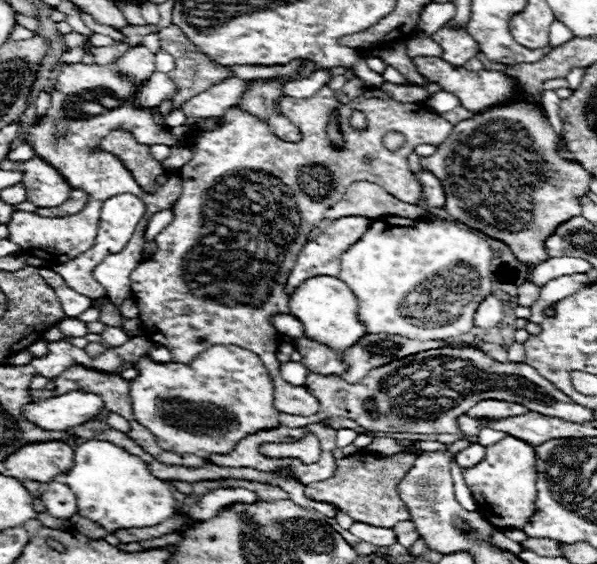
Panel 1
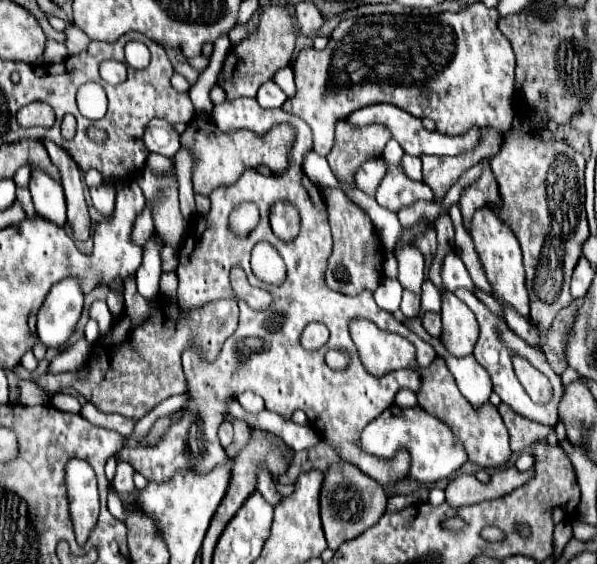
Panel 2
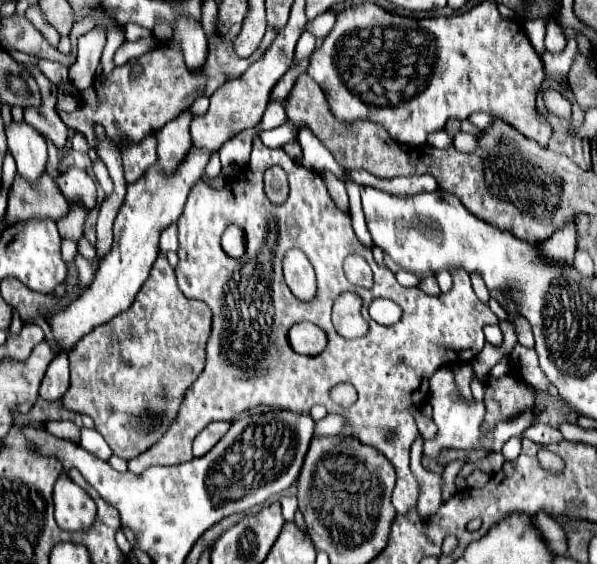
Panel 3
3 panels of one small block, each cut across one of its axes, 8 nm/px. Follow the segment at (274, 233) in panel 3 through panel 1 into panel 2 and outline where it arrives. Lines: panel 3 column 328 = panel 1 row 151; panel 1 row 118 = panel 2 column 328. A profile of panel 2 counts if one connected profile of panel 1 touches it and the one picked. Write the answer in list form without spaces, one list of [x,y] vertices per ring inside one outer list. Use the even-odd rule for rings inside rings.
[[[236,98],[226,100],[218,106],[214,106],[212,122],[222,130],[250,130],[256,132],[256,136],[268,134],[278,124],[292,124],[296,132],[296,140],[288,156],[288,168],[280,174],[260,176],[256,170],[246,170],[244,176],[228,186],[228,188],[216,188],[210,194],[212,208],[204,216],[202,230],[200,220],[194,222],[190,234],[186,236],[184,244],[178,250],[180,264],[178,264],[178,304],[188,308],[204,306],[206,302],[220,300],[220,298],[236,298],[230,282],[228,272],[234,266],[244,268],[244,272],[250,270],[250,252],[260,242],[270,242],[280,256],[286,262],[288,278],[282,284],[282,288],[274,288],[268,284],[258,282],[260,288],[268,290],[272,294],[272,306],[258,312],[252,310],[244,300],[238,300],[240,306],[240,332],[234,332],[232,338],[224,342],[224,348],[216,362],[206,362],[200,352],[195,348],[188,348],[182,356],[184,376],[188,382],[186,394],[190,396],[190,402],[182,408],[184,418],[180,422],[174,422],[168,428],[168,434],[160,440],[160,444],[140,448],[140,450],[118,450],[118,458],[130,460],[132,468],[140,472],[146,480],[152,482],[168,482],[174,472],[192,468],[196,472],[210,470],[218,464],[224,464],[228,460],[224,448],[220,442],[216,442],[216,430],[224,422],[228,408],[226,402],[238,398],[242,392],[252,390],[254,394],[262,396],[266,402],[266,408],[284,416],[290,420],[294,410],[304,410],[308,414],[310,424],[322,434],[324,442],[328,442],[342,460],[348,460],[364,470],[370,478],[378,480],[384,486],[396,486],[398,482],[408,478],[408,466],[410,458],[404,454],[396,454],[396,458],[380,460],[372,454],[364,454],[360,450],[360,432],[364,426],[390,408],[394,404],[394,398],[398,390],[408,388],[412,392],[420,390],[420,372],[418,370],[396,370],[388,372],[384,376],[370,374],[356,352],[356,346],[348,334],[348,324],[352,318],[368,318],[372,320],[380,330],[392,332],[408,338],[416,346],[416,358],[418,368],[426,368],[436,358],[436,352],[430,344],[426,344],[422,338],[418,338],[410,328],[404,328],[402,322],[396,322],[396,318],[380,310],[374,302],[374,296],[370,290],[362,290],[358,296],[344,296],[338,292],[332,292],[324,286],[324,272],[328,258],[332,254],[332,234],[328,226],[328,216],[320,188],[306,178],[302,170],[302,156],[312,150],[313,137],[309,126],[299,117],[283,110],[264,110],[258,106],[256,98]],[[278,200],[288,200],[294,206],[298,206],[302,226],[300,234],[294,242],[280,242],[268,222],[270,206]],[[244,202],[254,202],[260,208],[260,224],[248,238],[236,238],[228,228],[228,214],[234,210],[234,206],[240,206]],[[308,322],[324,322],[330,328],[330,340],[319,350],[308,351],[300,346],[300,334],[306,328]],[[328,348],[346,350],[352,356],[352,364],[344,372],[336,372],[326,366],[324,354]]]

